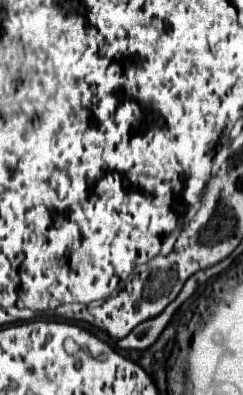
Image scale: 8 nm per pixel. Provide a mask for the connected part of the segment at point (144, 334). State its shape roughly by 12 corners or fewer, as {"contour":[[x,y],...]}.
{"contour":[[174,300],[162,314],[146,320],[126,338],[124,350],[146,350],[160,338],[184,300]]}

